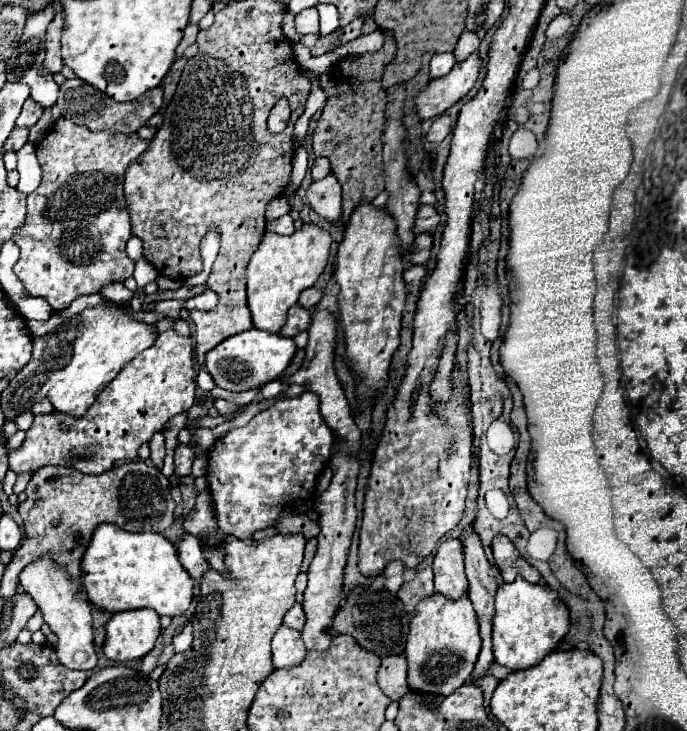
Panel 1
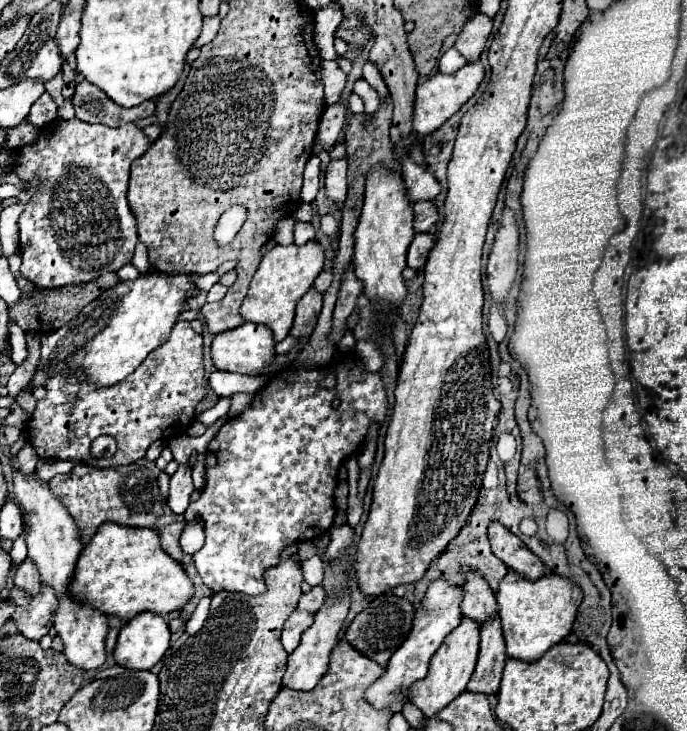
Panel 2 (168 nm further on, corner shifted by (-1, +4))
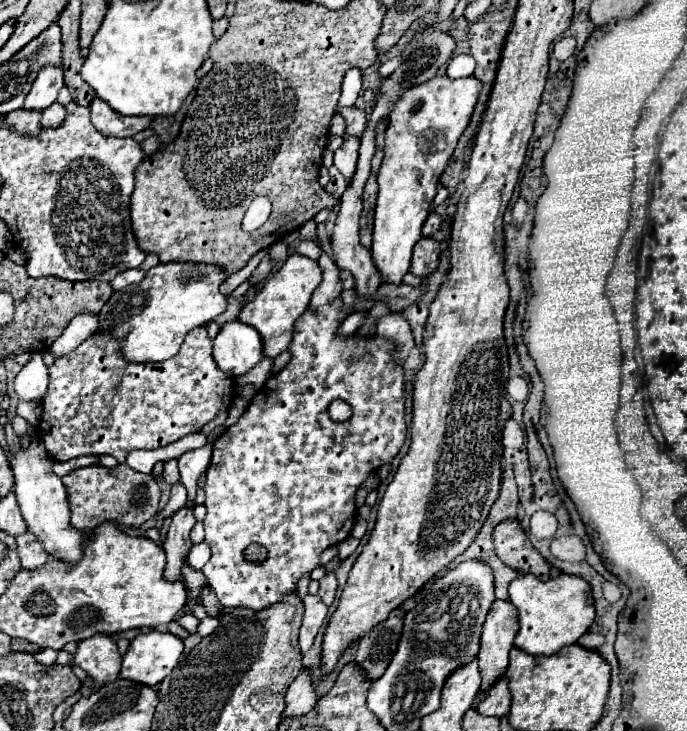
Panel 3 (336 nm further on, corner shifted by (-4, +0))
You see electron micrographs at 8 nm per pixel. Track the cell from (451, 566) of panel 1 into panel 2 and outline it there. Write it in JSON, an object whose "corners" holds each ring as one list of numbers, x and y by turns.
{"corners":[[469,572,463,588,465,588,465,600,461,602,463,604,461,610,467,618,475,620,481,626,487,620,493,620,495,616,499,616,499,606,497,606,495,594,489,588,489,584,485,584,485,580,481,580,479,576,473,576,473,572]]}

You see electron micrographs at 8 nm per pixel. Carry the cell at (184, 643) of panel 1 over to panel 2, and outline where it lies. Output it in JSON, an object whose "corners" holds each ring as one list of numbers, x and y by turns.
{"corners":[[203,598,199,604,197,604,197,608,195,608,195,612,191,614,191,620,187,622,187,632,189,634,197,634,201,628,203,628,203,622,207,620,207,614,209,614,209,598]]}

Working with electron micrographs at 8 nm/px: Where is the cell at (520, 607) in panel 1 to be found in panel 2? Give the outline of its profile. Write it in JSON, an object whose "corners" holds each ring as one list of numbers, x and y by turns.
{"corners":[[509,570,507,576,501,580,497,592,507,656,525,662,541,658,541,654,559,644,571,632,581,600,581,588,569,578,563,578,559,574,545,574,539,580,527,580]]}

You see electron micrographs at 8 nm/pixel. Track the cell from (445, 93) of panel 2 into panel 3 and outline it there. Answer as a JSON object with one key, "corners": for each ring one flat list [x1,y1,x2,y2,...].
{"corners":[[436,76,416,88,410,88,396,100,388,114,388,128,386,128,386,150,384,160,378,170,378,200,376,200,376,212,374,212,374,230,372,230,372,260,382,276,384,282,390,284,402,284,404,274,410,270,410,258,414,244,422,238,422,224,428,216,430,202,436,196,436,184,438,178,450,160,456,142,460,134,466,130,472,110,478,100,478,92,482,90,482,82,474,76,468,78,448,78,448,76]]}

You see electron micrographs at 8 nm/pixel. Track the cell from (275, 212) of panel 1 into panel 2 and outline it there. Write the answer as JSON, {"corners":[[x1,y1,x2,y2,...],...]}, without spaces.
{"corners":[[285,218,281,220,281,224,277,224,277,232,273,236,277,244,283,244,283,246,293,244,293,222,295,222,293,218]]}

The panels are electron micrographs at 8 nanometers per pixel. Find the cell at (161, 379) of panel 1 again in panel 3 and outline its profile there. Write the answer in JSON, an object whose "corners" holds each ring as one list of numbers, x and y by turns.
{"corners":[[194,328,184,338,184,346,172,360,162,364,132,364,116,354,118,340,114,336,90,336,74,352,58,358,50,366,48,392,42,398,42,418,36,426,48,454,66,462,86,454,110,454,118,462,126,460,130,450,154,450,180,440,186,434,200,432,218,412,228,410,234,396,234,378,218,368,212,358,212,340,206,328]]}

